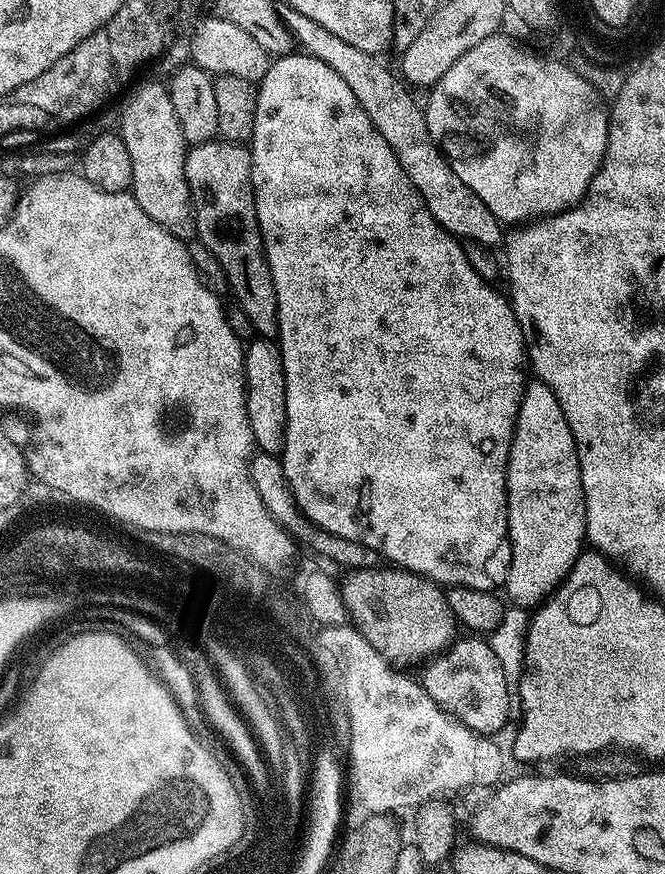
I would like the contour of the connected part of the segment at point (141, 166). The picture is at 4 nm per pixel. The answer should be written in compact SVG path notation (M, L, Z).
M144 84L124 104L120 112L118 135L126 142L132 171L132 197L170 234L185 242L196 236L196 213L192 207L190 186L186 182L186 158L189 145L184 142L182 126L174 114L167 87Z

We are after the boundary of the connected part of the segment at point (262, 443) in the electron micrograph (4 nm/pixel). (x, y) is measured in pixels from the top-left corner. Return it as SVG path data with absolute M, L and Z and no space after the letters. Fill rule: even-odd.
M253 338L244 350L246 414L250 418L252 443L261 452L279 457L286 434L286 370L282 366L279 343L272 338Z

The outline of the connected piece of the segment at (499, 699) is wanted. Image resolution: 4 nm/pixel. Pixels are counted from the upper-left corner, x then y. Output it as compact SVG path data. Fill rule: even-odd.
M472 638L476 640L457 639L448 645L447 649L439 654L431 657L423 665L424 676L422 675L422 683L426 694L430 694L430 698L434 698L434 702L439 704L444 711L456 717L457 720L463 722L467 728L475 732L483 732L485 734L500 734L504 728L504 723L508 720L508 715L514 712L514 696L510 691L510 685L503 674L502 665L498 662L498 658L494 656L494 651L488 645L487 639Z

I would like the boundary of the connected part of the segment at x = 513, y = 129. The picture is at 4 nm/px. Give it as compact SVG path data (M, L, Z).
M497 34L478 42L474 50L466 50L466 54L462 54L462 58L458 58L458 62L454 62L454 66L450 66L446 74L442 74L439 82L433 84L427 93L428 104L426 100L424 117L432 140L440 147L441 154L450 162L454 174L458 174L458 178L462 178L462 182L466 182L466 186L470 186L470 190L474 190L474 194L478 194L478 198L486 202L486 210L490 210L490 214L494 214L494 218L500 221L501 225L524 226L529 222L540 222L545 218L557 217L561 213L568 212L569 209L576 208L583 200L588 187L600 170L600 164L608 149L610 108L606 100L604 104L599 90L586 77L579 76L574 69L567 68L556 60L543 60L542 57L519 48L510 37L504 35Z

